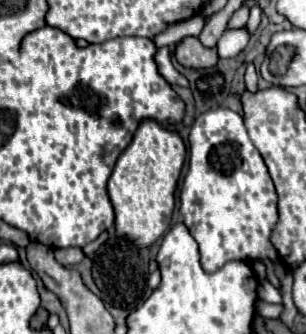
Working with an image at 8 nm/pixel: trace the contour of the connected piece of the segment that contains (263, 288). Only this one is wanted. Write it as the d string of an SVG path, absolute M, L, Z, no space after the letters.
M260 280L260 284L258 284L258 298L272 304L280 304L280 300L282 300L280 292L266 280Z

